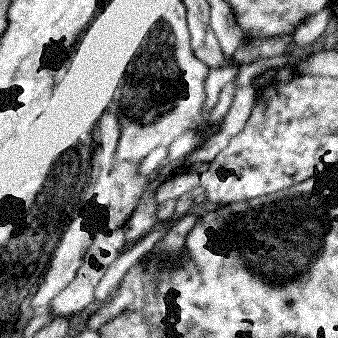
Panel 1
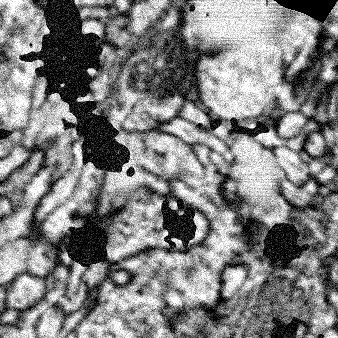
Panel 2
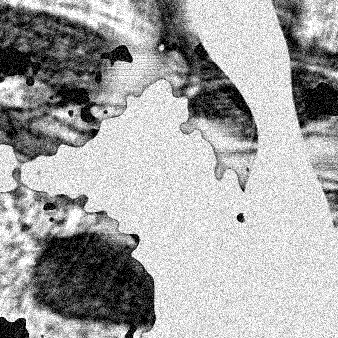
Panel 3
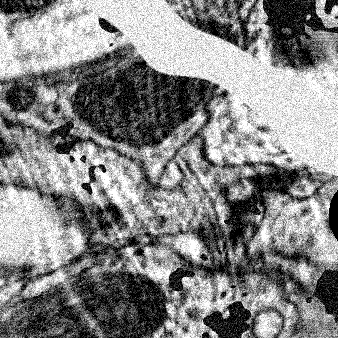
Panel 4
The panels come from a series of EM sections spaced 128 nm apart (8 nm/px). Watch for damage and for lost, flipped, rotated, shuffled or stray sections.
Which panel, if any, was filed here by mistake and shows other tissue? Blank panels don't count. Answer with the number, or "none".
2

